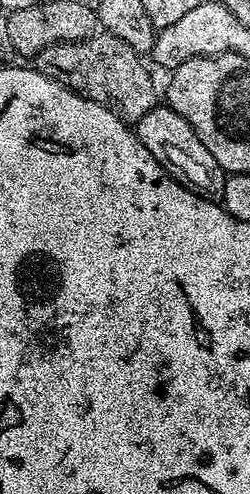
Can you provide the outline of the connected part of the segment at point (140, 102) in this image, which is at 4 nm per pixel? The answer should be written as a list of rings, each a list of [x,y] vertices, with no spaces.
[[[99,31],[93,37],[83,41],[61,41],[52,47],[44,47],[32,59],[32,67],[40,71],[48,79],[68,87],[73,93],[81,93],[92,98],[96,103],[108,107],[108,111],[115,113],[122,121],[127,123],[136,123],[144,119],[144,115],[153,107],[159,104],[160,93],[154,90],[154,81],[150,78],[150,73],[146,70],[143,58],[124,39],[116,39],[116,35],[105,31]]]

